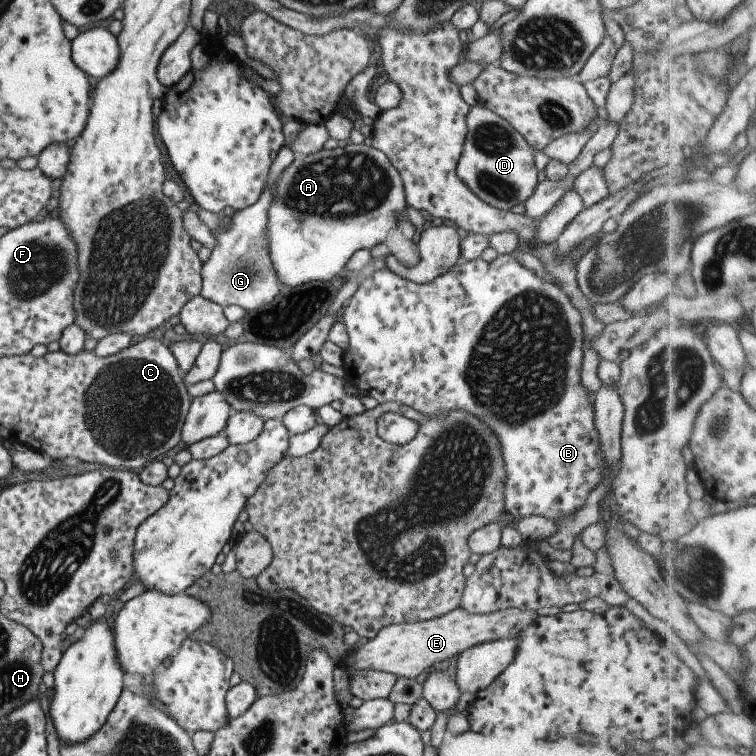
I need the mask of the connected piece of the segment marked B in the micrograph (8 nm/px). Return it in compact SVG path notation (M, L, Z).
M512 253L498 254L492 262L486 262L481 257L460 262L450 272L426 284L418 284L398 276L386 266L381 270L378 268L371 276L361 281L354 295L342 308L340 318L344 321L349 338L348 348L342 352L345 380L356 392L373 396L379 403L396 400L426 416L432 416L432 414L440 416L450 410L464 410L472 416L478 416L478 420L482 420L494 432L494 436L502 446L500 450L504 458L504 508L514 518L520 520L528 516L543 516L556 522L562 518L568 518L586 504L588 494L602 482L604 474L608 472L608 462L602 456L600 436L594 426L592 397L580 382L582 358L584 358L582 316L572 306L572 302L560 287L538 276L526 266L522 266Z

